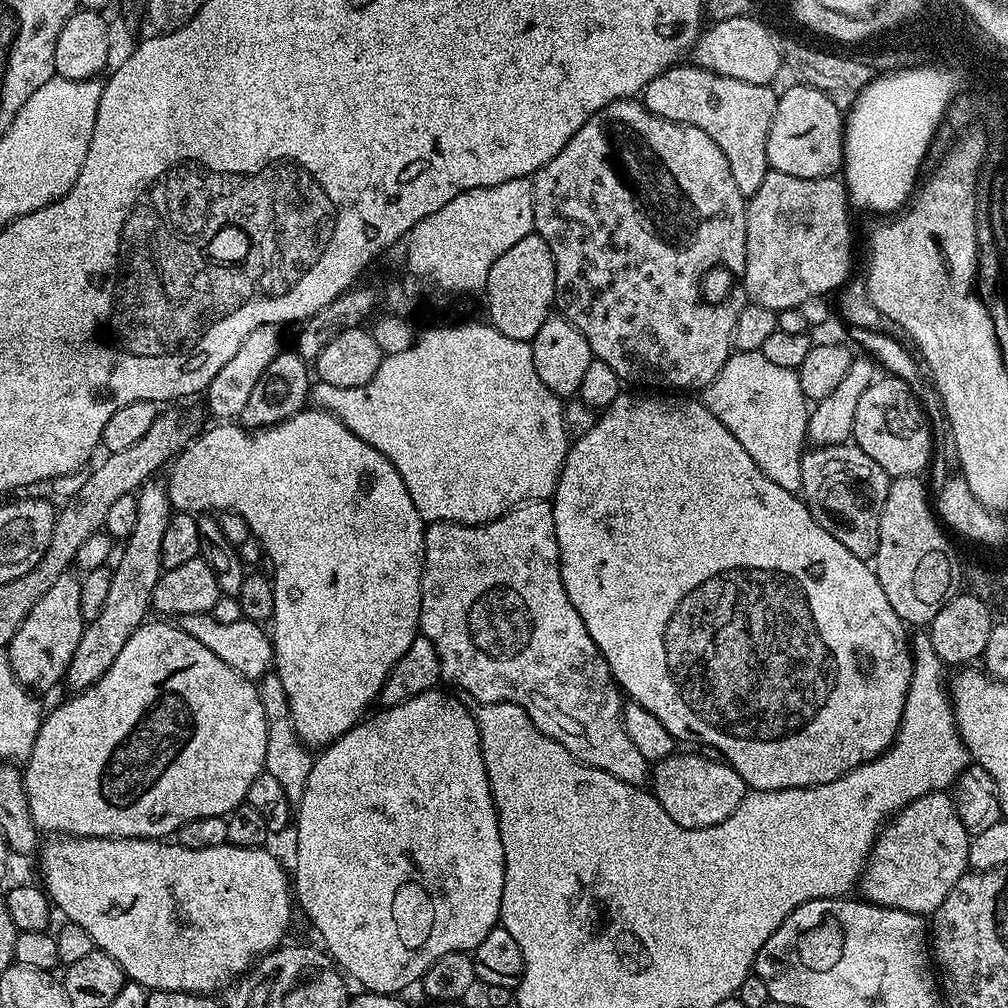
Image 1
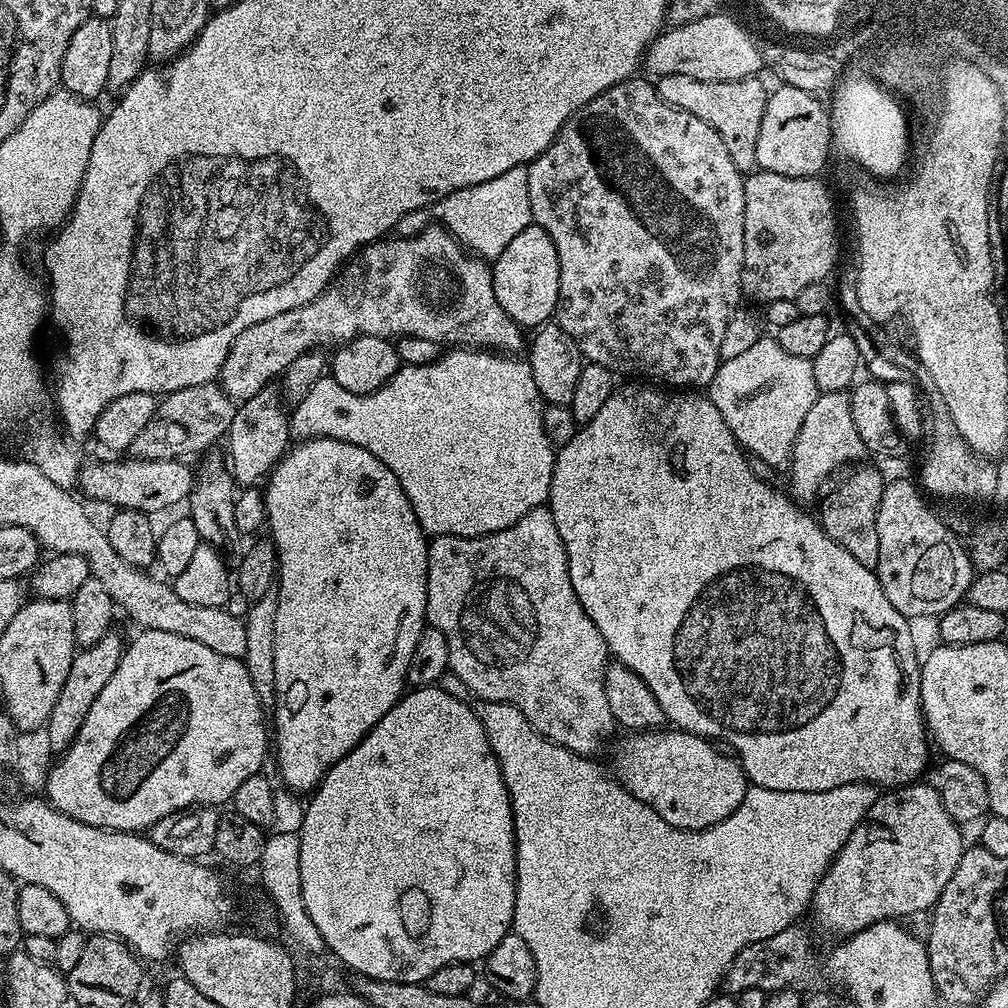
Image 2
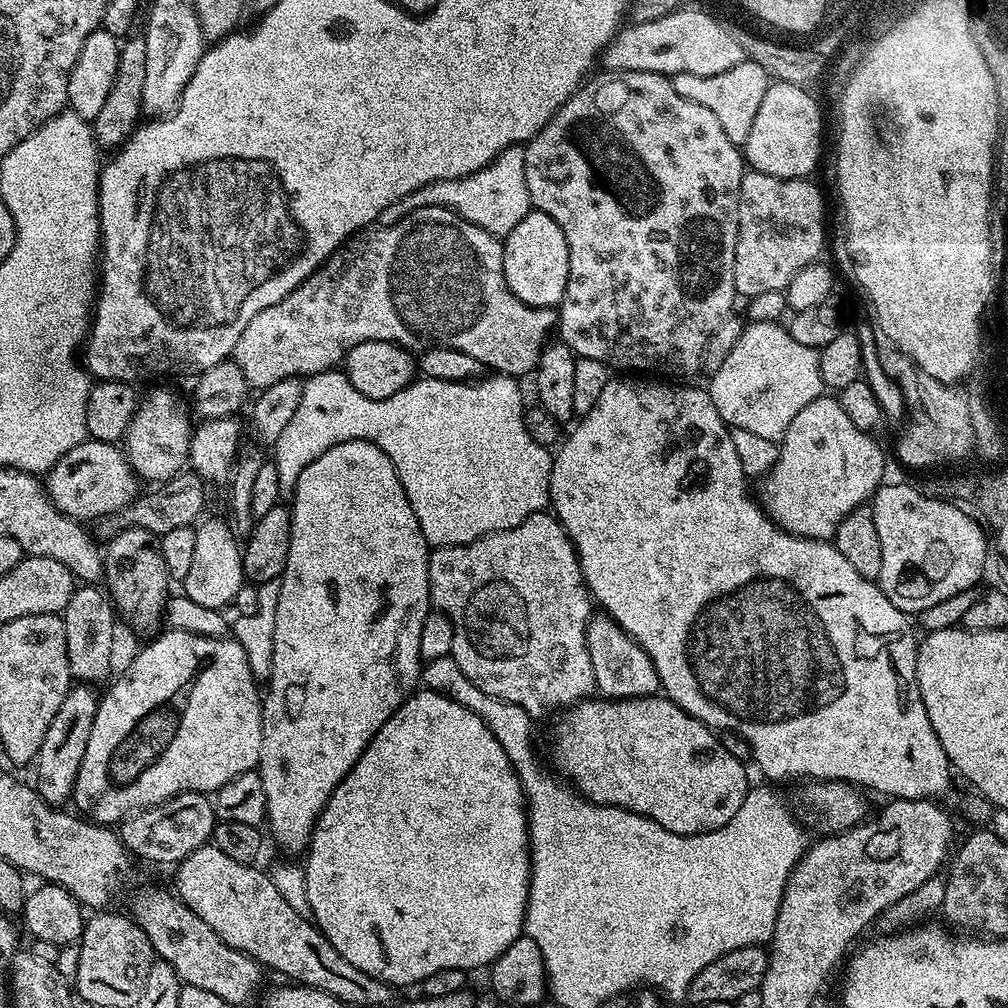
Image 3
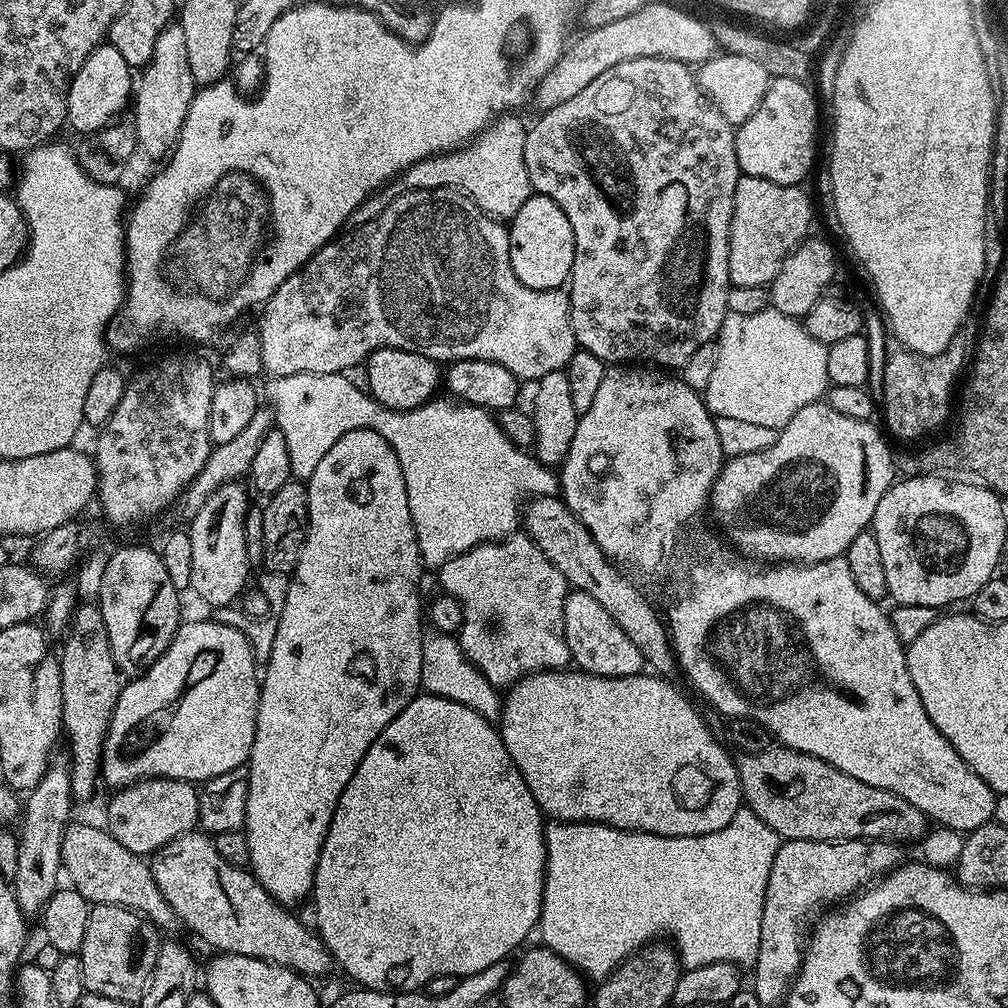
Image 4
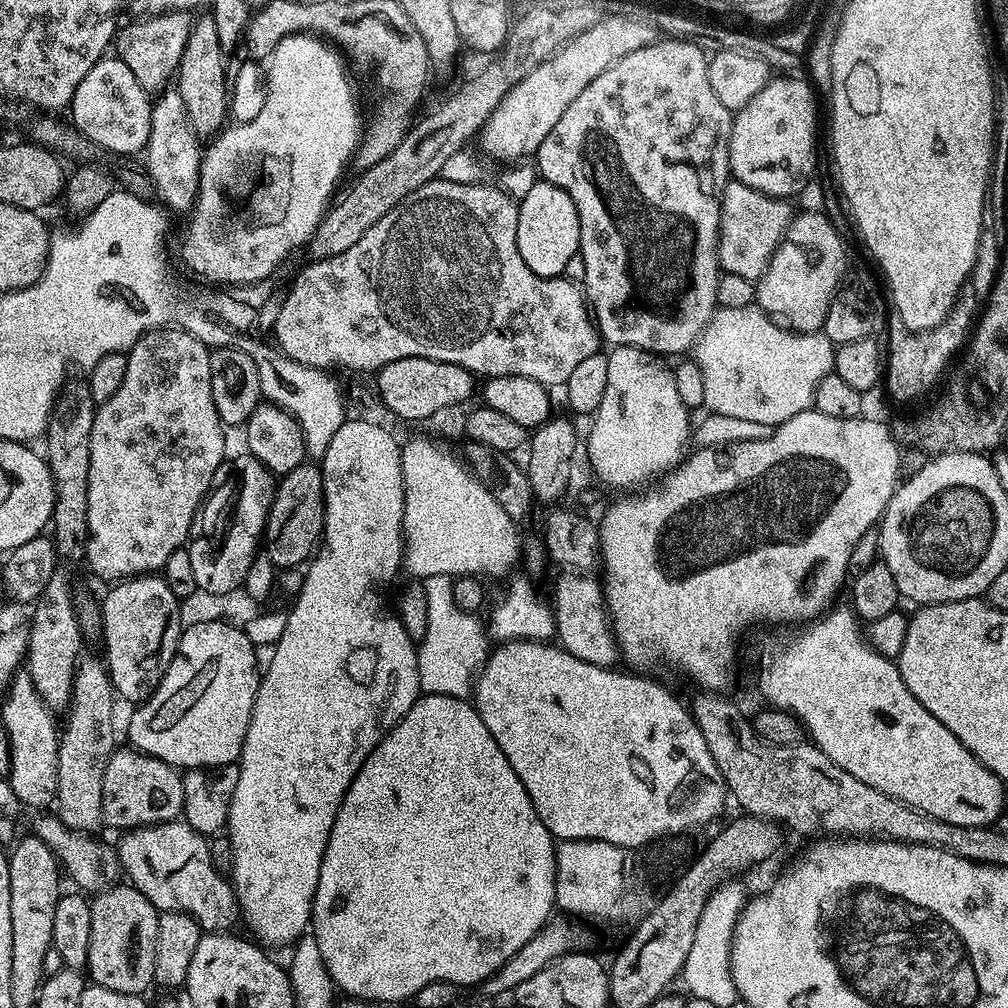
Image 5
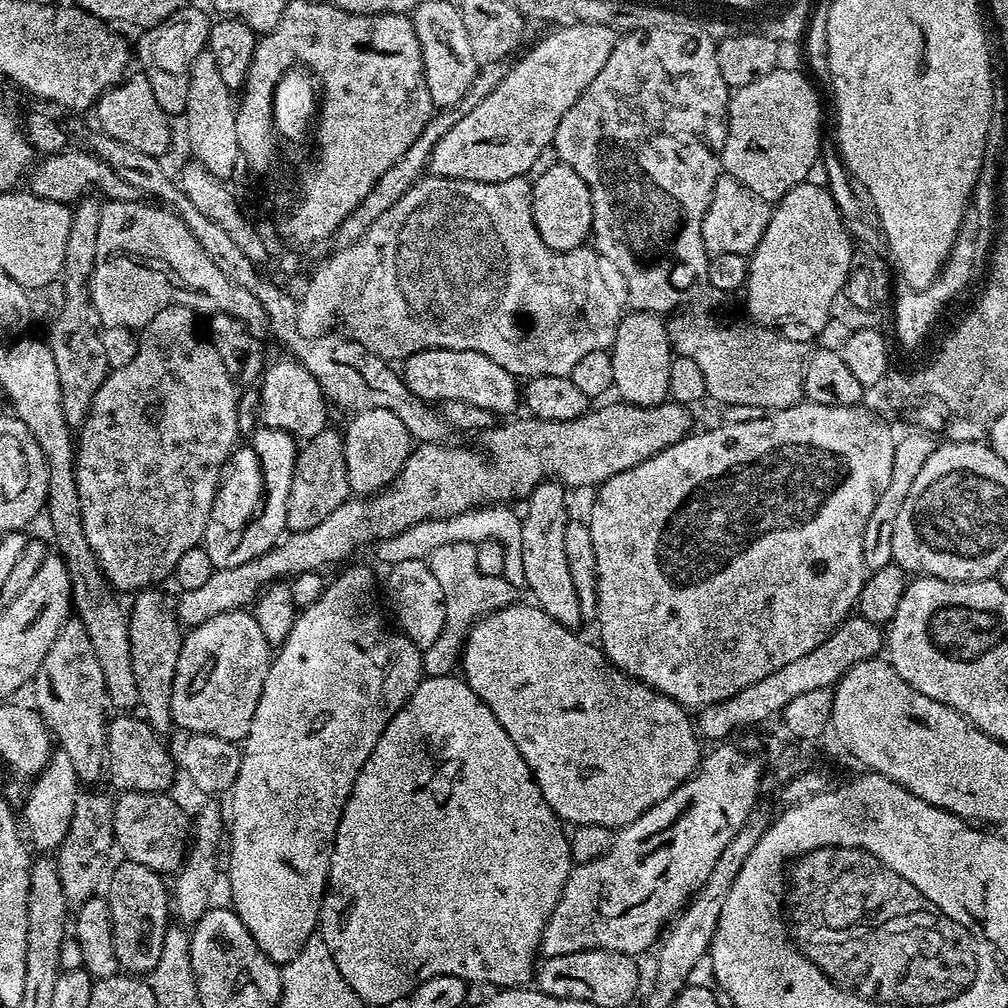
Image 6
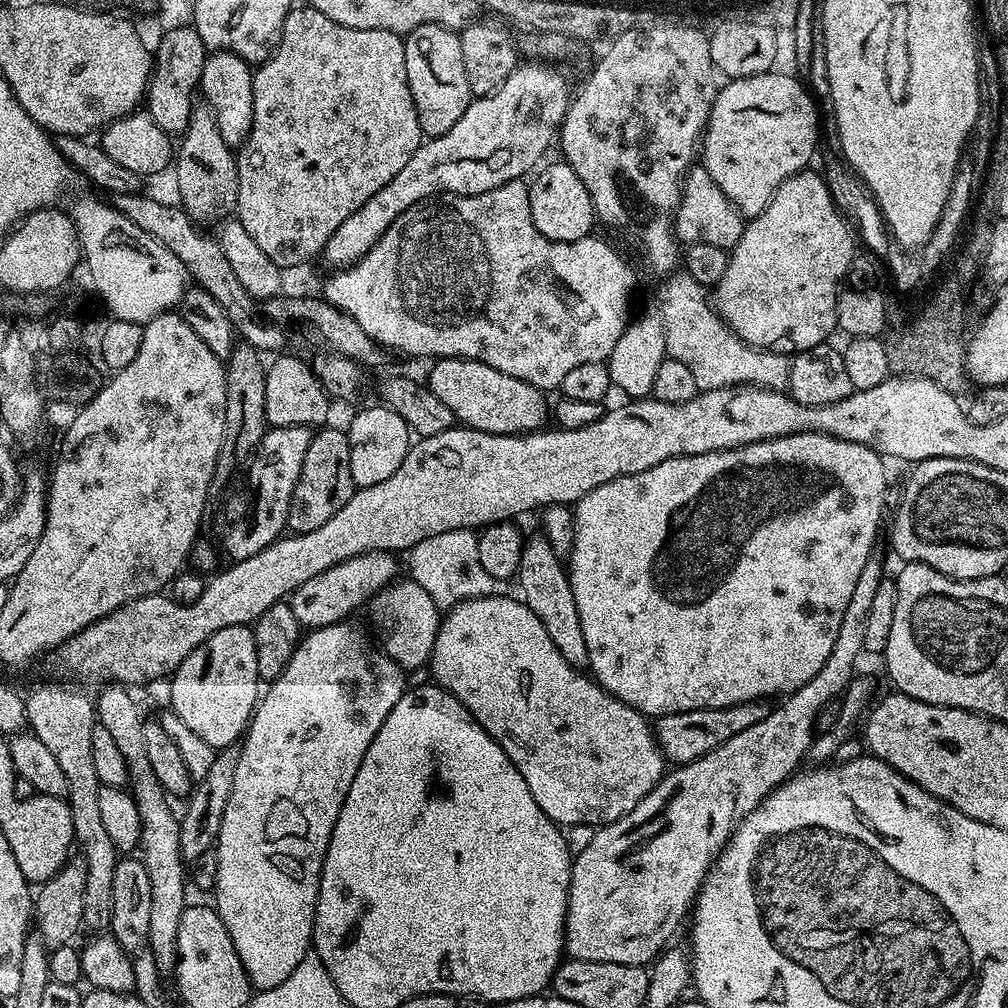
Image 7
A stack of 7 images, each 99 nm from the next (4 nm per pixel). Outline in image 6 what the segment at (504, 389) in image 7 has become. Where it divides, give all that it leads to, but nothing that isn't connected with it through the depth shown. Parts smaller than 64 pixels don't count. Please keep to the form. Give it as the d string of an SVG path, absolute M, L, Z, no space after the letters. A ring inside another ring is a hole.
M428 348L408 357L402 364L402 379L408 387L408 393L417 400L433 406L443 406L450 402L464 402L476 406L500 418L508 418L521 403L522 392L516 384L517 377L482 354L474 350L446 350L445 348Z

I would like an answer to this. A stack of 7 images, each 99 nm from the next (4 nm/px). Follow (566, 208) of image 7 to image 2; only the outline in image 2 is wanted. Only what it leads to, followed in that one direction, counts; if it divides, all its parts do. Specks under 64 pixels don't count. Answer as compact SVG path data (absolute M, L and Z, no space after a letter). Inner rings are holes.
M528 224L526 230L515 236L510 246L496 256L491 269L494 298L498 298L498 306L510 314L515 324L532 330L555 317L560 297L558 250L554 250L554 242L550 242L550 234L546 234L546 230L536 224Z

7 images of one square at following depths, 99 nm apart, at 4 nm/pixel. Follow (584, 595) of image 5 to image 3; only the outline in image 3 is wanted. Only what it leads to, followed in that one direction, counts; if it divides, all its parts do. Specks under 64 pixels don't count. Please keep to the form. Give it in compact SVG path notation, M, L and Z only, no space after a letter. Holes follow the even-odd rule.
M606 614L591 618L587 628L587 649L594 671L597 691L607 699L652 696L659 693L660 679L650 656L635 639L617 626Z

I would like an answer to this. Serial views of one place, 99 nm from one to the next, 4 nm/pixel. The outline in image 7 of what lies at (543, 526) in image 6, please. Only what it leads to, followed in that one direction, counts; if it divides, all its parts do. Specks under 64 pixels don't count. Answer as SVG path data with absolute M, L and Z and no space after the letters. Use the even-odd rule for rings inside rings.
M542 534L528 536L524 541L522 558L520 559L520 592L525 604L534 614L538 614L538 622L546 626L546 634L550 634L550 642L571 668L584 670L588 668L588 651L586 638L582 635L582 622L578 622L578 606L574 606L574 590L568 581L568 569L565 561L550 546L550 542Z

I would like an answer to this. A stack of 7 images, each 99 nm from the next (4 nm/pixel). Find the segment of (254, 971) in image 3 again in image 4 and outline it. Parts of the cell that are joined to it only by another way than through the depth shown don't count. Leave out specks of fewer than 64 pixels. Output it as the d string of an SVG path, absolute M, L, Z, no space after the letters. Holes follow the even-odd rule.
M71 821L64 829L60 842L60 859L65 875L76 892L91 905L120 905L147 917L159 931L179 927L173 908L161 896L154 882L151 865L141 856L122 846L107 829L82 822Z

